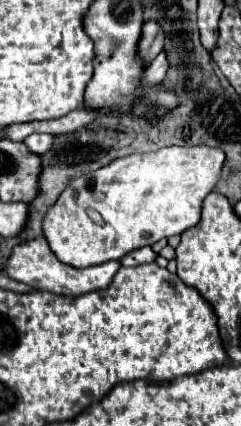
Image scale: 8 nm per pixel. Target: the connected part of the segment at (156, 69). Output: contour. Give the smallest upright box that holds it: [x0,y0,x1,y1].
[141,53,167,85]

